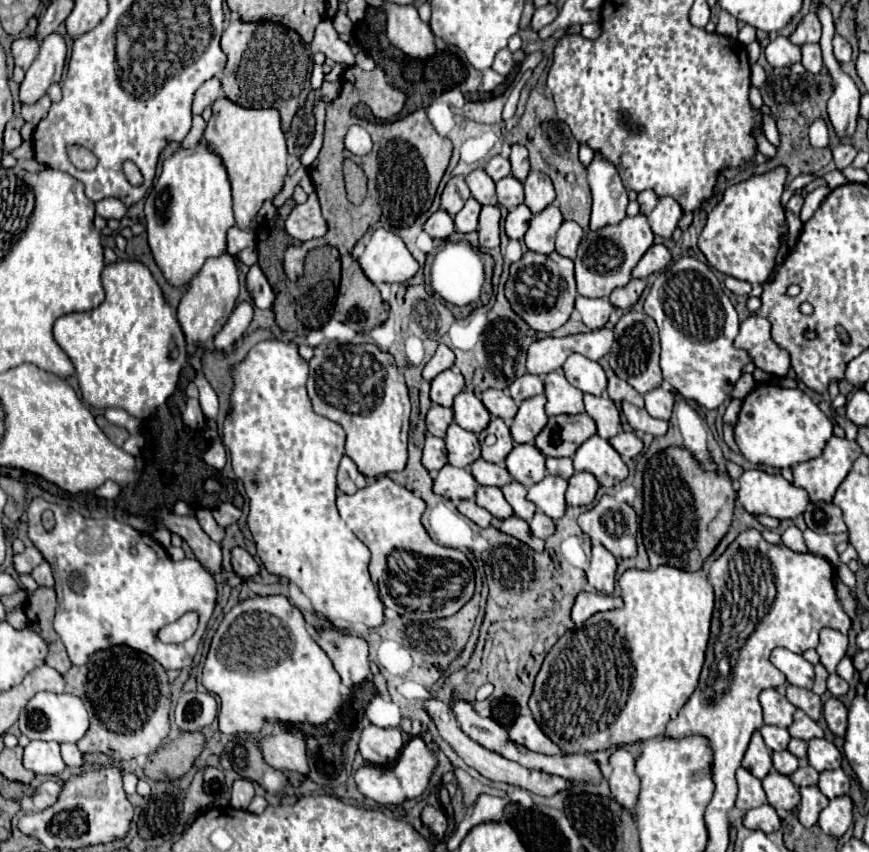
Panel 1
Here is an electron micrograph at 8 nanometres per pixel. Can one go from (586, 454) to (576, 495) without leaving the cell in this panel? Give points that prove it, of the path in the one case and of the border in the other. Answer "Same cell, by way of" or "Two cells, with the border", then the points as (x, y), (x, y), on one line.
Two cells, with the border (575, 473), (589, 472), (589, 474), (593, 474), (593, 476), (595, 476), (600, 486)

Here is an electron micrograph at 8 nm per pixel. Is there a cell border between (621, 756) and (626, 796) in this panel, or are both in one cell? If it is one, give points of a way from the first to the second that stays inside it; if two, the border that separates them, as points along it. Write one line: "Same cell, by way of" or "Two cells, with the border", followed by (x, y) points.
Same cell, by way of (624, 794)

